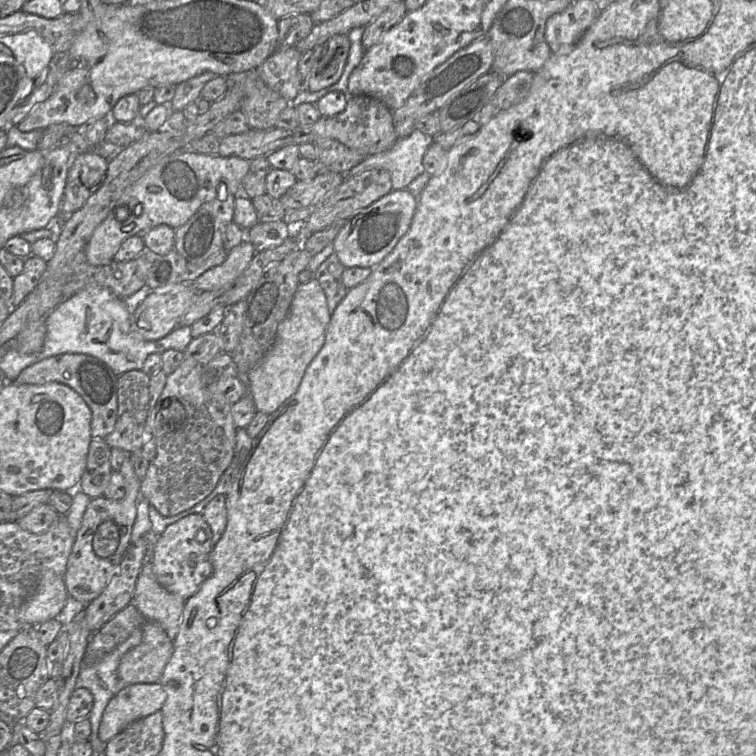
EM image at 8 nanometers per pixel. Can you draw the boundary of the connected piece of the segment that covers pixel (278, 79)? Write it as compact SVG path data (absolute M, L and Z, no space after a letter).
M295 46L277 49L256 69L270 89L292 102L303 89L303 81L298 71L301 57L302 53Z

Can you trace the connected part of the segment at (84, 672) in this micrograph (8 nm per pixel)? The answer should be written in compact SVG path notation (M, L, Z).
M136 629L112 652L94 665L82 665L76 681L76 688L85 688L93 695L93 707L88 716L91 724L90 743L94 755L103 755L106 744L98 737L102 716L109 701L122 689L125 683L118 677L118 666L123 655L142 641L142 630Z

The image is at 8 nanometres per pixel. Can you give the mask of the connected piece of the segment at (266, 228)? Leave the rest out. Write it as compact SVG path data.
M285 220L276 222L258 222L246 231L246 239L254 246L256 252L262 252L283 244L293 234L292 225Z

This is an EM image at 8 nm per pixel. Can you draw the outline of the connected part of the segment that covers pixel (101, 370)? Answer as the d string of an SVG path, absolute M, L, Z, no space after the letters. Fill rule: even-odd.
M65 353L48 357L25 368L15 379L17 384L65 384L76 391L92 412L91 437L105 439L115 427L118 411L118 376L103 361L86 354Z

